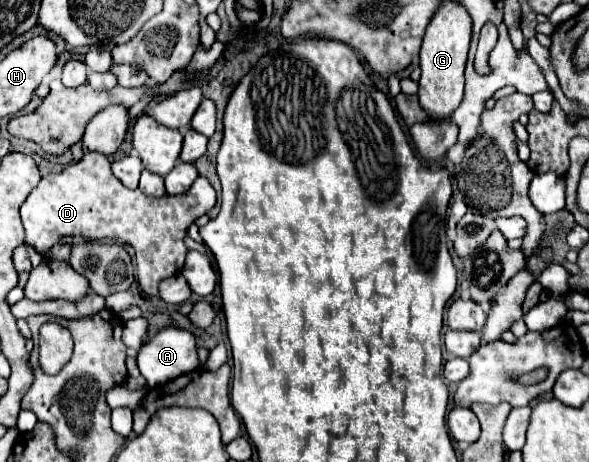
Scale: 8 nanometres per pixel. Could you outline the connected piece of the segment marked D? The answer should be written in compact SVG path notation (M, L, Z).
M86 153L82 161L68 165L60 173L50 173L40 179L40 183L30 191L26 201L20 207L22 223L26 229L26 243L40 255L46 255L46 251L58 243L86 243L96 239L118 239L122 243L128 243L136 251L136 281L140 289L146 295L158 295L158 283L166 277L172 277L182 271L184 259L188 253L188 247L184 245L184 237L188 233L188 227L200 217L206 215L216 205L216 191L212 189L210 181L206 177L198 177L198 181L188 189L188 193L182 195L164 195L164 197L148 197L140 189L130 191L124 187L110 171L110 161L102 153Z

